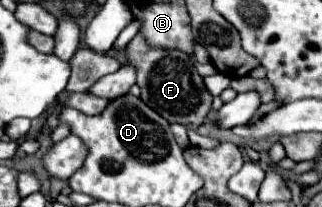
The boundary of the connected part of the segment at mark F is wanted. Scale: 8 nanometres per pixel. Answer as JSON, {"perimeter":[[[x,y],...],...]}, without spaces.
{"perimeter":[[[137,34],[127,44],[127,62],[133,64],[137,70],[137,84],[141,88],[141,100],[145,104],[149,104],[165,120],[183,124],[187,130],[197,130],[203,124],[205,116],[211,110],[213,96],[205,88],[203,78],[195,68],[195,62],[187,54],[179,50],[149,48],[145,44],[145,38]]]}

